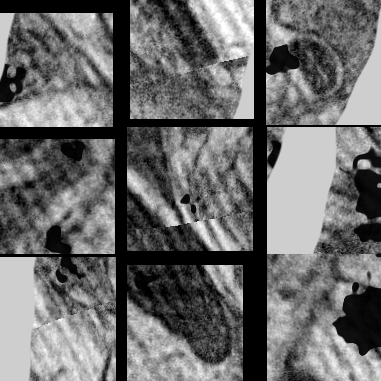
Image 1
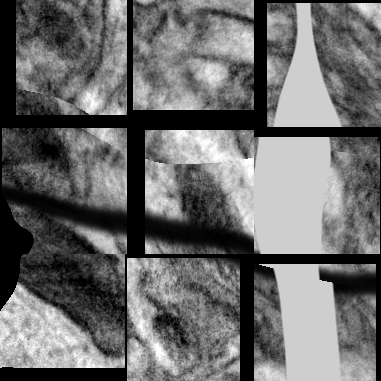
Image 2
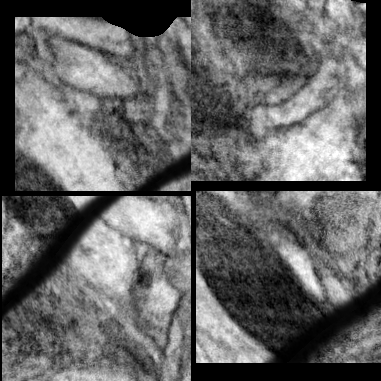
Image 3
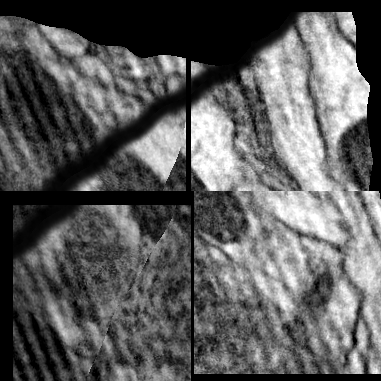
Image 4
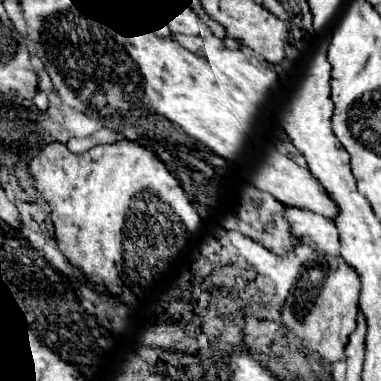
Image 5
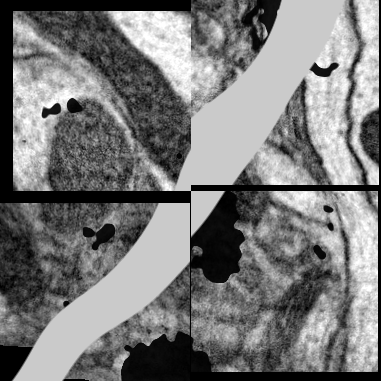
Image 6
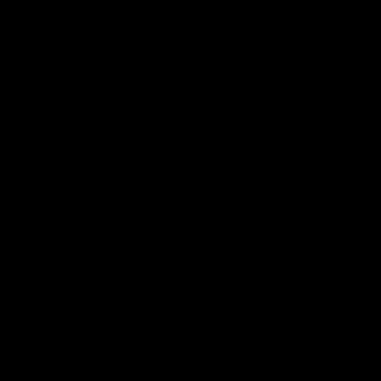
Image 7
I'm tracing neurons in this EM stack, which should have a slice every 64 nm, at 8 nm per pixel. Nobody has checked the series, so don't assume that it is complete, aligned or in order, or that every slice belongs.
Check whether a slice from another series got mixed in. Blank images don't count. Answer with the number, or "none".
none

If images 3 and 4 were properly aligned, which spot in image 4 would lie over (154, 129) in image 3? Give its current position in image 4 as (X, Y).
(268, 94)

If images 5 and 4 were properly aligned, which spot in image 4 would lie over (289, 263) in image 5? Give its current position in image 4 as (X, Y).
(291, 287)

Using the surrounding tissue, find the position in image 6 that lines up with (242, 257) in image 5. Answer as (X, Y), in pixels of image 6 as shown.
(250, 263)

